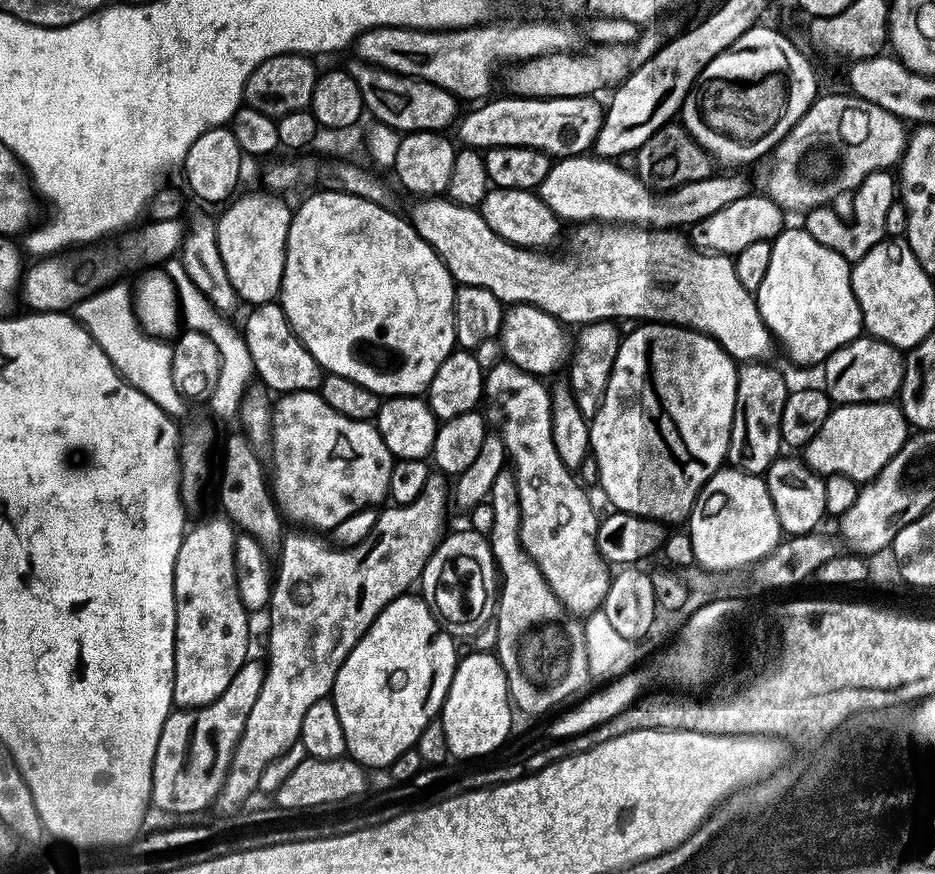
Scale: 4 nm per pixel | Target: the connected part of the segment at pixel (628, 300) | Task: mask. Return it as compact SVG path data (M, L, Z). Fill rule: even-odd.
M444 196L420 198L415 203L410 215L412 229L435 250L438 258L442 258L457 285L482 286L482 290L490 290L490 294L505 306L538 306L538 310L546 310L546 314L565 326L583 326L603 320L619 322L628 318L654 324L676 324L706 334L737 362L767 361L774 349L772 335L766 322L762 322L754 293L746 290L738 279L735 259L718 252L700 251L683 231L595 222L581 224L571 229L568 256L548 256L552 254L506 242L486 226L486 218L475 208L456 204Z

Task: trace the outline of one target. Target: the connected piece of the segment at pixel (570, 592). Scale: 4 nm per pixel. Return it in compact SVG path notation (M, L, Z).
M507 362L499 363L485 371L482 404L483 407L488 407L486 416L494 428L496 423L495 431L502 438L511 471L516 477L520 507L520 545L536 563L538 570L542 572L546 582L565 608L577 618L589 616L603 605L606 590L613 578L608 561L600 557L600 551L596 546L596 531L600 520L592 509L591 498L584 493L585 485L577 479L573 469L567 468L562 458L558 458L558 450L554 450L552 393L549 385L541 377L532 376L518 366Z

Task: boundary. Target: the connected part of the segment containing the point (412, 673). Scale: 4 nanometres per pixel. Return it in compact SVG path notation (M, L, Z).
M412 595L394 598L374 618L370 630L362 634L346 662L342 662L330 693L332 704L338 710L338 722L342 722L342 734L346 734L347 755L368 770L387 770L398 754L415 748L418 734L439 717L458 663L457 641L441 626L432 607L419 595Z

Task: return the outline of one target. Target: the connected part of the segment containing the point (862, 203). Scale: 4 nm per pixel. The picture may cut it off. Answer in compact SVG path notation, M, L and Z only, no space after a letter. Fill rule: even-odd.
M891 171L871 172L854 193L856 199L856 224L847 224L840 220L835 207L814 208L803 217L802 227L814 238L814 242L822 242L822 246L830 246L838 254L845 256L848 261L855 262L863 258L870 249L885 239L886 213L890 206L898 200L898 180Z

